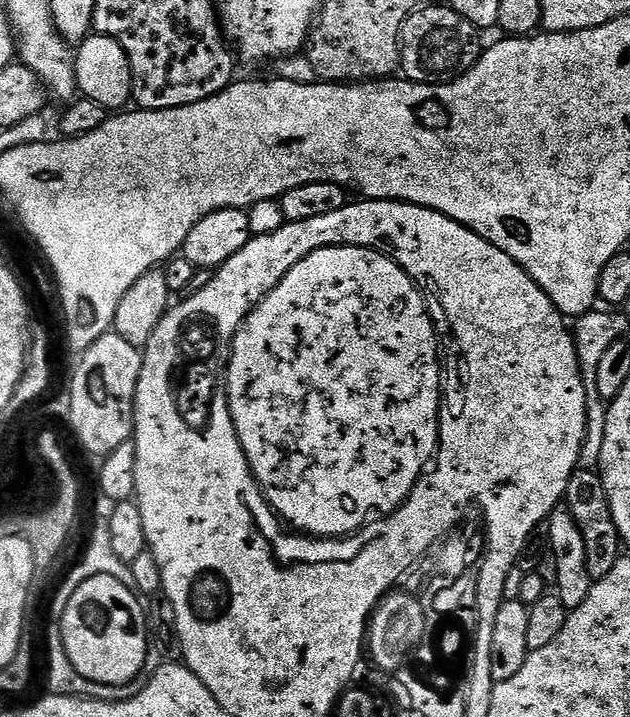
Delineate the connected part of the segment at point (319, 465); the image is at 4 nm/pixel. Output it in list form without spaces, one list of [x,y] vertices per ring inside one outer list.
[[[347,246],[323,248],[322,250],[314,250],[314,254],[302,258],[302,262],[298,262],[298,266],[294,266],[294,270],[290,270],[290,274],[286,274],[286,278],[282,278],[282,282],[278,282],[278,286],[274,286],[274,290],[270,290],[270,294],[266,294],[266,298],[262,298],[262,302],[242,321],[240,329],[237,330],[236,335],[232,337],[231,355],[227,363],[228,402],[226,407],[230,410],[230,414],[232,415],[232,426],[238,434],[240,445],[248,459],[248,465],[252,467],[252,475],[256,477],[256,483],[260,485],[264,499],[267,500],[268,505],[272,507],[272,511],[276,513],[277,517],[279,517],[289,529],[295,530],[297,533],[309,538],[343,538],[352,535],[353,532],[360,531],[361,528],[365,528],[368,524],[384,520],[390,514],[394,514],[397,508],[406,502],[410,490],[414,490],[414,486],[420,481],[420,477],[425,475],[426,469],[433,463],[440,442],[441,379],[442,360],[438,355],[438,333],[436,325],[432,323],[432,315],[428,313],[428,306],[424,296],[421,294],[419,288],[416,287],[414,281],[412,281],[391,258],[385,256],[382,252],[374,251],[373,248],[349,248]]]

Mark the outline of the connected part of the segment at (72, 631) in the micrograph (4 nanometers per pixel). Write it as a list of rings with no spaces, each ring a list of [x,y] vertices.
[[[100,576],[82,583],[60,620],[61,642],[71,671],[81,680],[106,686],[129,684],[142,669],[150,651],[148,617],[141,597],[114,577]]]

